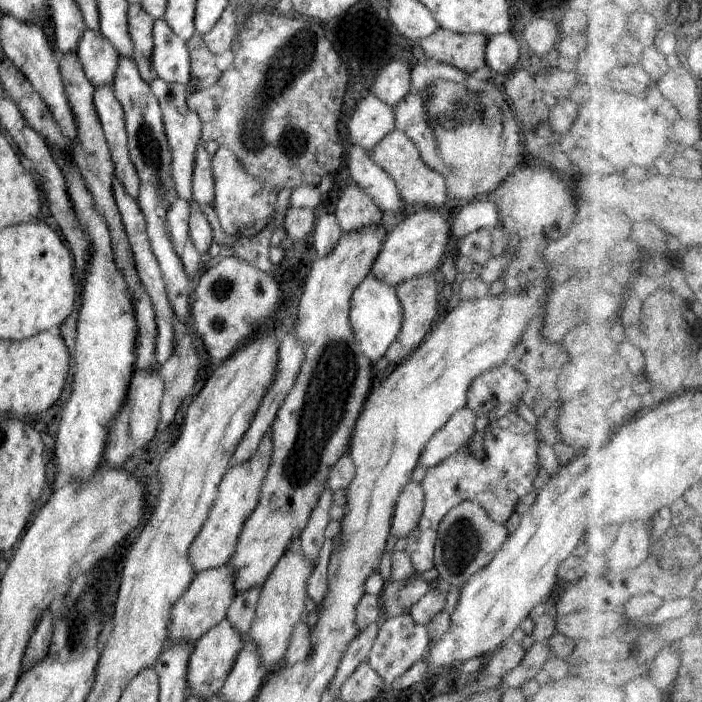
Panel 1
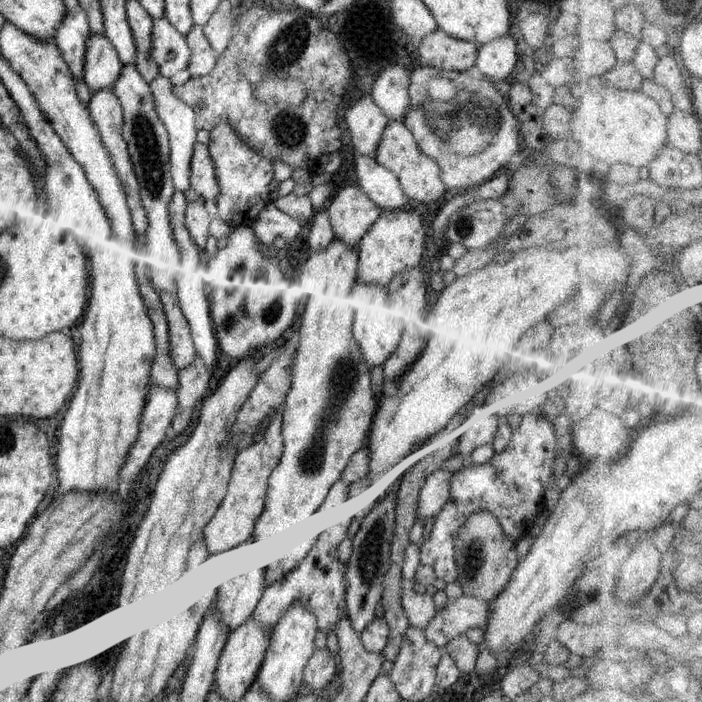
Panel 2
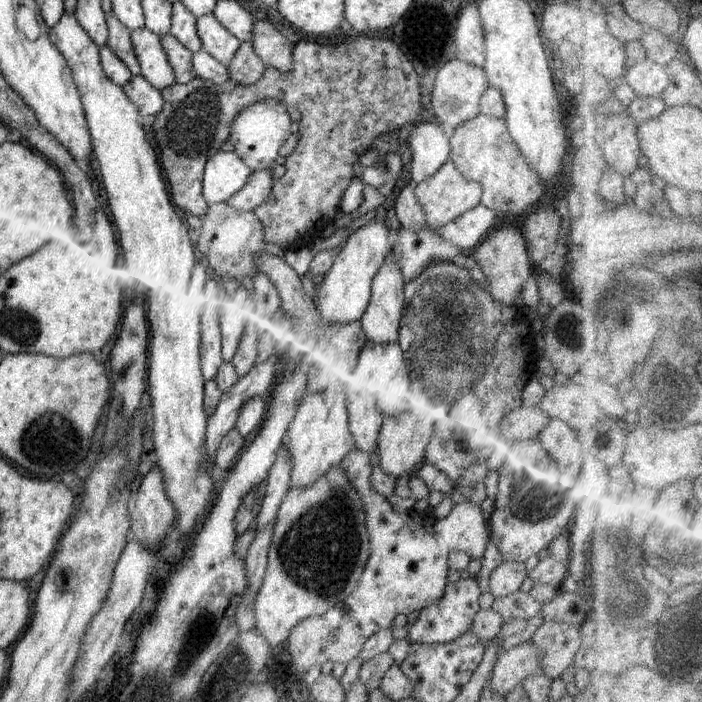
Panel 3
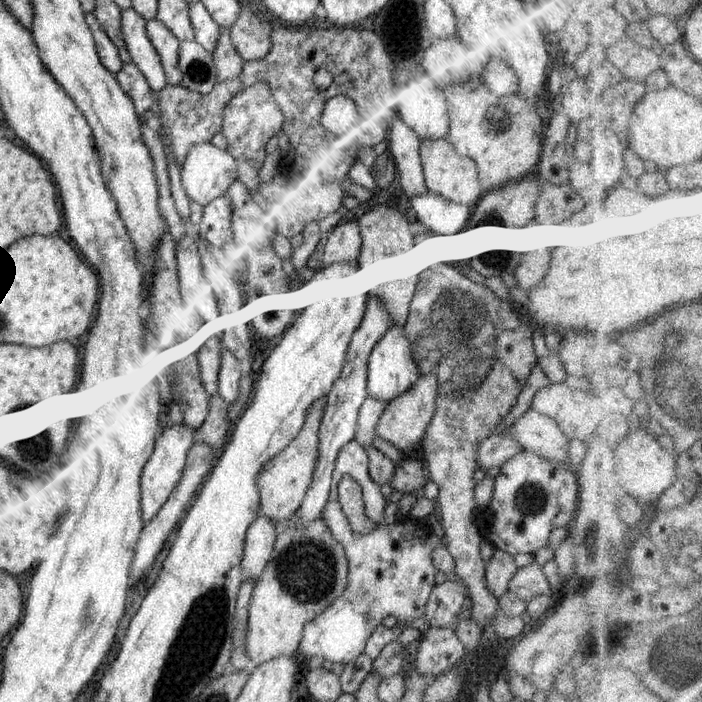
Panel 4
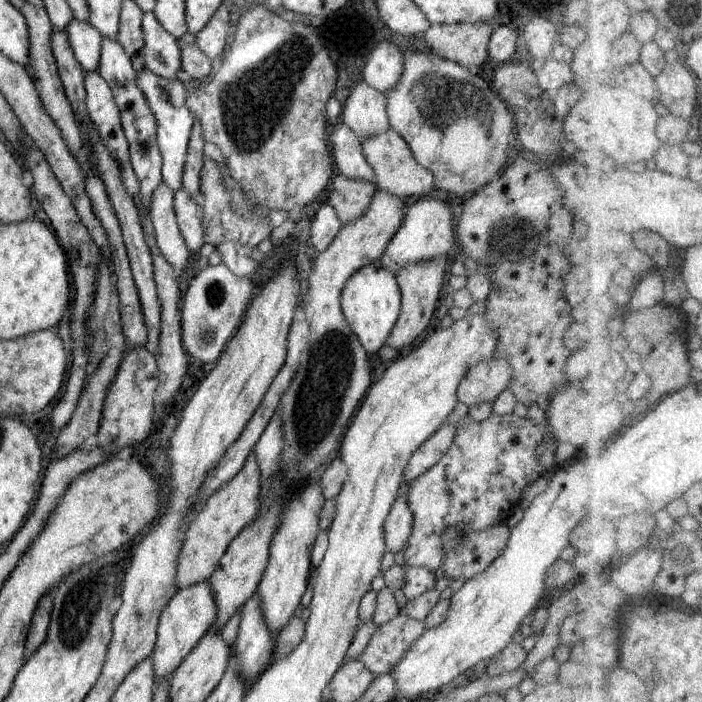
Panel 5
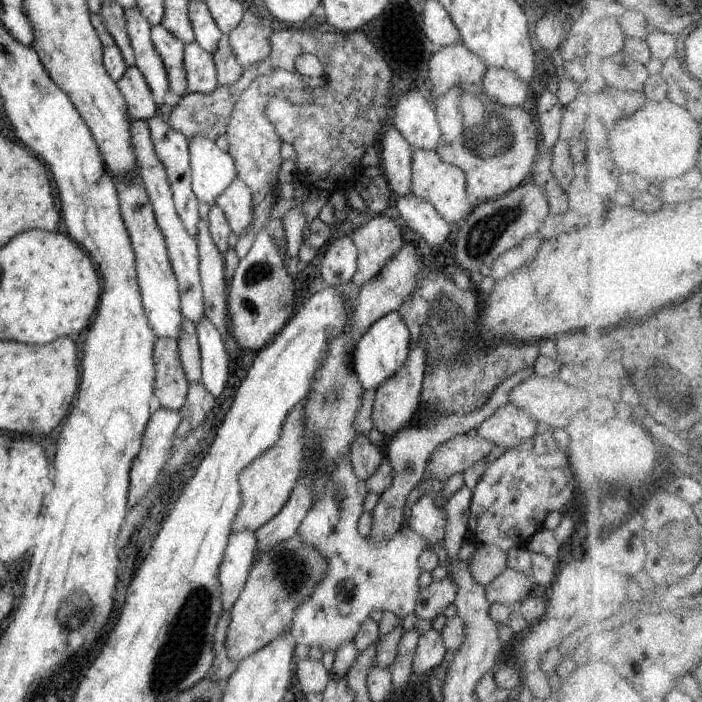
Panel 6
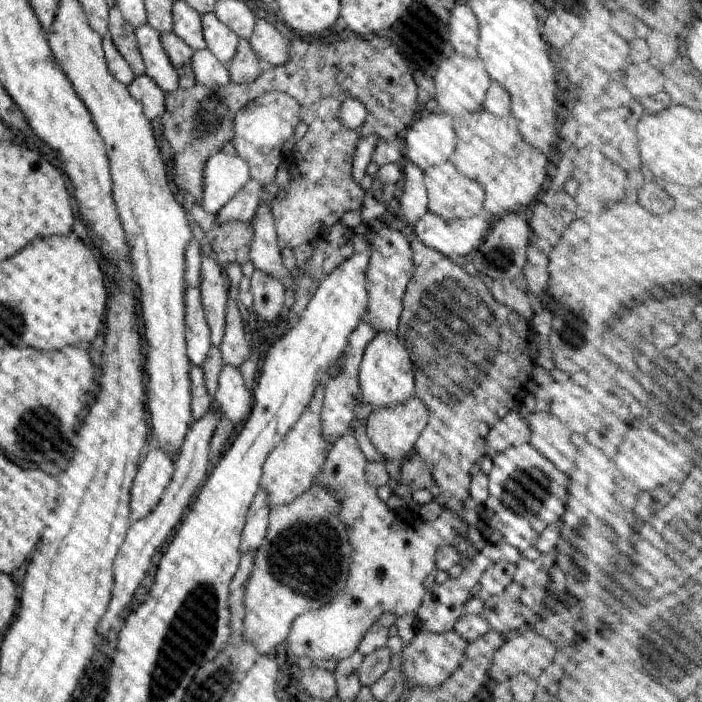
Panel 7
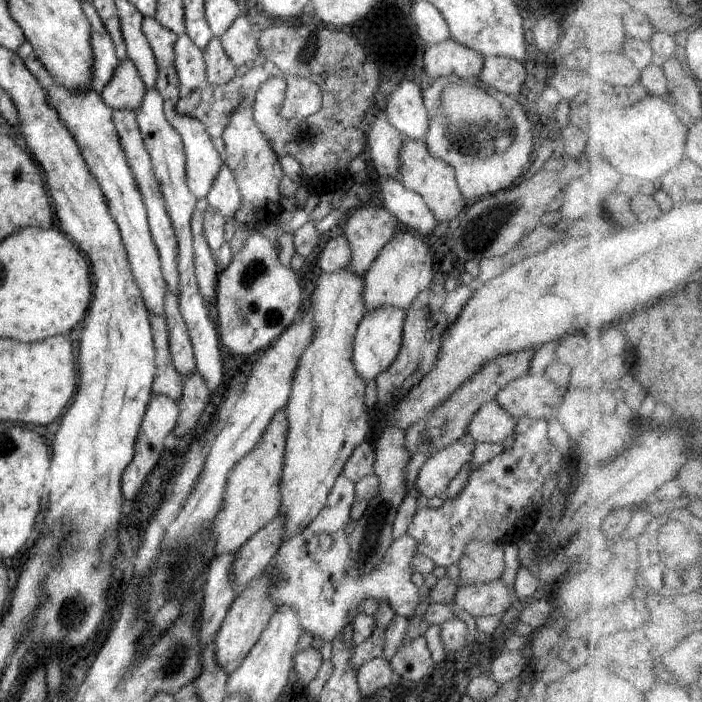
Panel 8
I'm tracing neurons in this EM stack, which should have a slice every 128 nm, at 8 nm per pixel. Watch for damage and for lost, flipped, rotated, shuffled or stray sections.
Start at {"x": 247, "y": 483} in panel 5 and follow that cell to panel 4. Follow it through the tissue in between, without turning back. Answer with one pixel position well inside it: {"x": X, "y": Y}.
{"x": 283, "y": 485}

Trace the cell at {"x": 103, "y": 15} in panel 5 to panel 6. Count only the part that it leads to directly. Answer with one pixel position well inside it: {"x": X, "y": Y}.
{"x": 148, "y": 62}

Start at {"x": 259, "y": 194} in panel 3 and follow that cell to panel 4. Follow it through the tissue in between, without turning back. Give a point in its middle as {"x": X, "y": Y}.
{"x": 217, "y": 222}

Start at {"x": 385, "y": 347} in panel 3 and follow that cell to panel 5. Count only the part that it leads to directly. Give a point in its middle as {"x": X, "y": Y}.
{"x": 371, "y": 301}

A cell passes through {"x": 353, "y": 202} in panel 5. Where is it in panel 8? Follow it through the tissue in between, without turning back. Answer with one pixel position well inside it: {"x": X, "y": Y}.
{"x": 370, "y": 227}

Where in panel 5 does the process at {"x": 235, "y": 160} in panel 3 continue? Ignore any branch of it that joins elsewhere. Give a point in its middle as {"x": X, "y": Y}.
{"x": 167, "y": 99}

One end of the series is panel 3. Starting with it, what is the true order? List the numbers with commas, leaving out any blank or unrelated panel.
3, 7, 4, 6, 8, 2, 1, 5

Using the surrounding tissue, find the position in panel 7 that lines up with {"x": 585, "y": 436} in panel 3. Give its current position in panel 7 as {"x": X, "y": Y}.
{"x": 591, "y": 439}

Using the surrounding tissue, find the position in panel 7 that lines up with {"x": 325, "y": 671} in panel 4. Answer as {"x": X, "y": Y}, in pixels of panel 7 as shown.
{"x": 316, "y": 666}

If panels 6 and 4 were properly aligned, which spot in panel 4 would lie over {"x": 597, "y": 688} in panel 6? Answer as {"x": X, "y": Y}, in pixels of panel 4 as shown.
{"x": 606, "y": 694}

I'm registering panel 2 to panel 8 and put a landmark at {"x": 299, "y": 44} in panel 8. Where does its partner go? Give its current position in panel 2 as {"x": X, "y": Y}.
{"x": 288, "y": 34}

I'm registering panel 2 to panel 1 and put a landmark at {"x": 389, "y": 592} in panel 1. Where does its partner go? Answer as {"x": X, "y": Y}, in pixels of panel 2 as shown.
{"x": 402, "y": 605}

